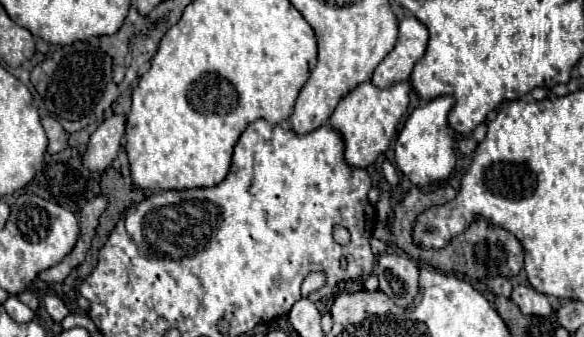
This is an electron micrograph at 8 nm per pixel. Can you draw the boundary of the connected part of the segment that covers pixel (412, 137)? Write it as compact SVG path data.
M441 95L435 97L431 101L427 101L425 105L417 107L407 123L405 129L399 133L395 145L397 145L397 167L409 177L411 183L423 187L429 185L433 181L441 181L447 179L455 167L455 149L453 149L453 137L449 135L449 123L447 123L447 115L451 111L451 107L455 105L455 97L453 95Z

